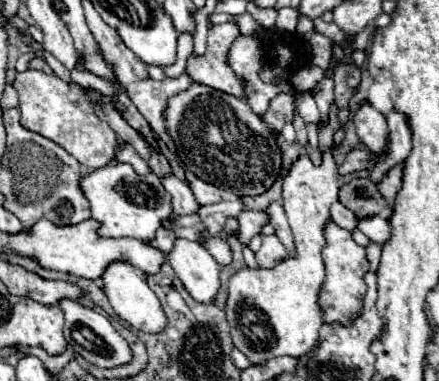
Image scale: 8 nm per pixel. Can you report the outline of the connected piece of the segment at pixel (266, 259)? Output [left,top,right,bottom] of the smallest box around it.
[257,234,287,266]

